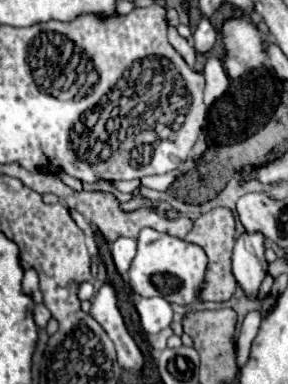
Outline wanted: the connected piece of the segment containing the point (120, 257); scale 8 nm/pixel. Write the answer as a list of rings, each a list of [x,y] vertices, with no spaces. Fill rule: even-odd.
[[[117,238],[111,246],[113,262],[115,262],[119,274],[123,276],[123,280],[129,280],[129,268],[135,258],[135,252],[137,252],[137,242],[131,238]]]

